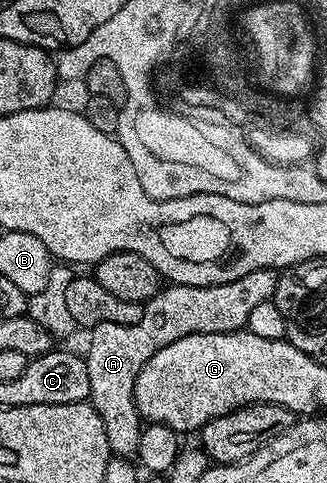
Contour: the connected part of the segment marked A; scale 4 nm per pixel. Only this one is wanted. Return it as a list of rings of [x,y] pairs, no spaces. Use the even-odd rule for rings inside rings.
[[[266,269],[264,271],[252,271],[243,277],[239,277],[230,283],[217,283],[213,287],[183,287],[180,285],[166,286],[154,299],[150,299],[148,303],[143,306],[143,317],[139,317],[139,321],[135,321],[135,325],[115,325],[114,323],[104,323],[98,327],[92,328],[88,332],[89,335],[89,352],[84,352],[83,358],[87,365],[87,377],[91,377],[91,389],[89,390],[88,402],[92,403],[93,408],[99,413],[99,417],[103,417],[103,425],[107,429],[107,445],[113,455],[124,455],[126,457],[136,456],[139,449],[139,439],[141,430],[143,428],[143,420],[139,409],[135,405],[135,381],[139,377],[139,373],[143,369],[143,365],[147,365],[147,361],[151,361],[151,357],[155,357],[155,353],[159,353],[159,349],[167,349],[167,345],[171,345],[171,341],[179,341],[179,337],[187,337],[195,333],[227,333],[228,331],[239,331],[245,327],[247,317],[251,317],[257,306],[270,302],[277,288],[278,272],[273,269]]]

